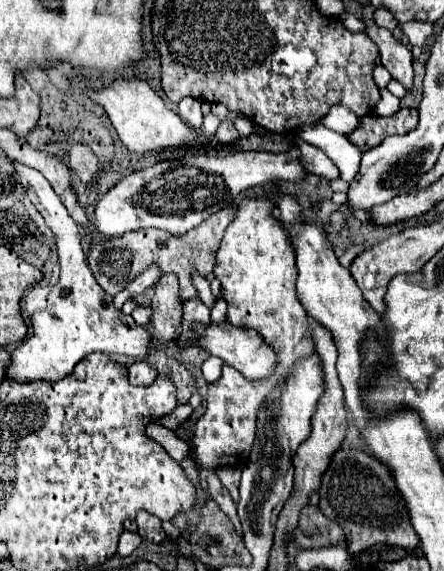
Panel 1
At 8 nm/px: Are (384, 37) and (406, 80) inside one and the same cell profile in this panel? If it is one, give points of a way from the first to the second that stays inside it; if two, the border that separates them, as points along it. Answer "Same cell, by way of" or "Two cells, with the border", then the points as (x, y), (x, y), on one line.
Same cell, by way of (405, 64), (408, 73)

